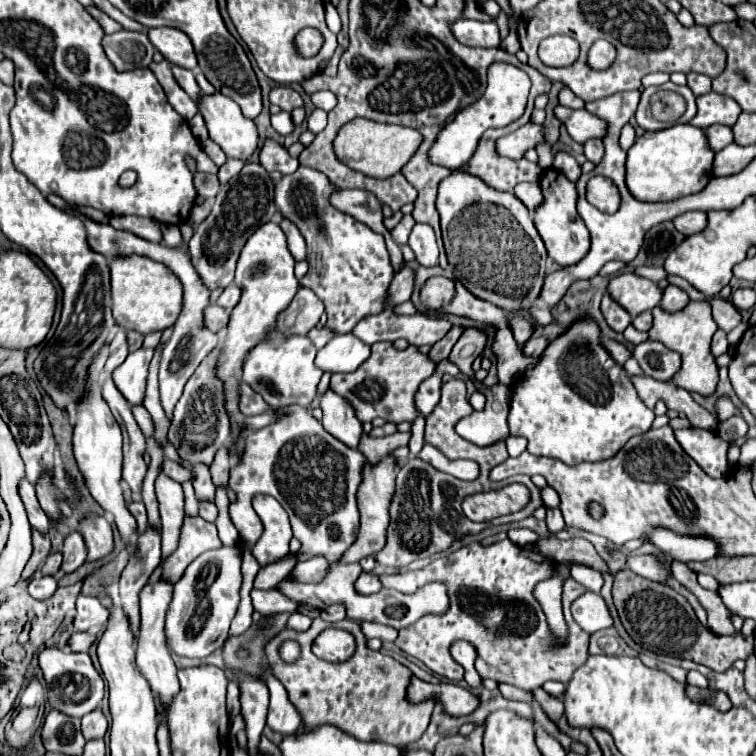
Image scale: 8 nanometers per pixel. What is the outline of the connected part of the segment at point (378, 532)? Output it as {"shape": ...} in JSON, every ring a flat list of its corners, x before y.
{"shape":[[386,454,380,462,370,464,366,460,362,468,362,482,356,492,356,502,358,502,358,512,360,512,360,532,354,542,344,554,344,562,360,562,366,556,374,556,386,546,386,536,388,536,388,524,390,524,390,504,394,498,394,480,396,480,396,468,398,460,392,454]]}

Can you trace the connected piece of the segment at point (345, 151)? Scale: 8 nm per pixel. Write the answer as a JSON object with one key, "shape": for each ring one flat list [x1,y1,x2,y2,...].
{"shape":[[354,118,338,130,332,148,334,148,336,158,342,164,350,166,352,170,358,170,372,178,388,178,402,170,404,162,408,162,408,158,414,154,418,144,420,144,420,134,412,128,382,124,382,122,374,122,366,118]]}

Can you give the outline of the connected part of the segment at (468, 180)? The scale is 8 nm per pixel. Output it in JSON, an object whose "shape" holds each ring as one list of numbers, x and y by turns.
{"shape":[[454,172,452,176,444,178,438,186,436,210,440,214,442,240,444,240,448,264,456,280,460,280,474,296,488,300,512,314,520,312,522,310,520,306,536,302,546,276,546,248,538,230,534,228,528,208,514,194,492,190,480,178]]}

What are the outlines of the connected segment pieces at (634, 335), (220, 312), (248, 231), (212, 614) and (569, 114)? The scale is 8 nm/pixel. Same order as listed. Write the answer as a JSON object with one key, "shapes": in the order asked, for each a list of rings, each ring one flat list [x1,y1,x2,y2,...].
{"shapes":[[[630,324,630,326,624,330,624,338,626,338,630,344,636,346,636,344,646,342,646,340,648,340,648,334,646,334,646,332,638,332,638,330]],[[210,304,206,310,204,310,204,326,208,326,208,330,212,332,220,332,228,326,228,312,224,308,220,308,218,304]],[[248,162,232,182,220,188,210,216,196,228,194,236,188,242,188,252,192,266,202,278,208,290,226,288,234,280,234,266,244,248,244,242,256,232,258,226,272,220,276,214,274,204,274,184,268,172,260,164]],[[222,546,220,550,208,550,200,554,196,560,188,564,184,570,182,578,174,584,172,590,172,602,166,612,166,644,172,654,184,656,184,658,206,658,214,650,222,648,222,644,228,638,228,628,230,622,238,610,240,602,240,584,242,584,242,574,240,574,240,550,236,546]],[[558,104,554,108,554,116,566,126,568,134,580,144,586,142,588,138,604,136,604,122,600,122,600,118,596,118,594,114,590,114,586,110,574,110,574,108]]]}

